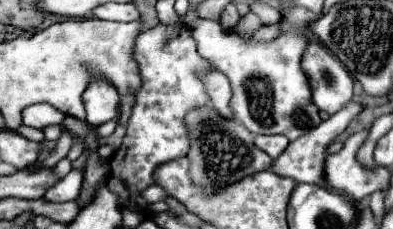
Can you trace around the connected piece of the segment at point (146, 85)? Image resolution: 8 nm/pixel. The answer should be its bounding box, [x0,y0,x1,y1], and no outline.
[107,23,213,211]

